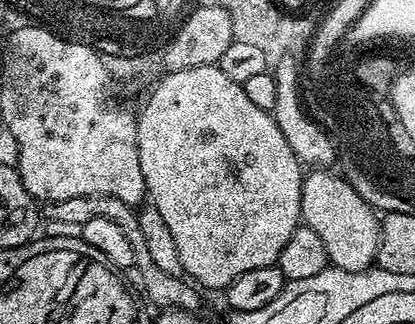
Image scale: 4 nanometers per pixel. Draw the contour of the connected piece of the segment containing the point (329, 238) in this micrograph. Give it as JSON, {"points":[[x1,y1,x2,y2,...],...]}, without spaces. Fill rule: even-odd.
{"points":[[316,168,305,177,302,188,302,204,300,205,303,225,314,228,314,232,318,232,318,236,322,236,322,244,326,244,328,261,331,265,350,272,369,269,376,261,381,219,374,207,348,183,347,178,339,173,331,174,332,172,328,168]]}

